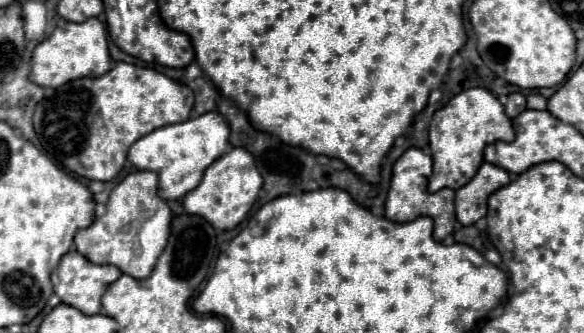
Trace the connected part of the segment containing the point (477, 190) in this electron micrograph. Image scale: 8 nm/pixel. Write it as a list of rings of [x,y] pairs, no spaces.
[[[483,163],[475,177],[455,193],[457,221],[461,225],[473,225],[477,219],[485,217],[489,195],[507,183],[511,183],[511,177],[505,169]]]

